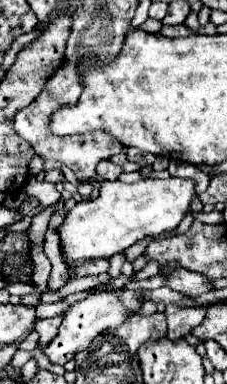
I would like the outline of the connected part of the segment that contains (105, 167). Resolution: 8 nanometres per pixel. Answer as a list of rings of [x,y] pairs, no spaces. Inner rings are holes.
[[[101,160],[99,164],[97,164],[96,168],[97,174],[102,179],[115,179],[115,176],[117,173],[115,172],[121,172],[121,166],[117,166],[117,164],[113,164],[111,160]],[[104,172],[106,172],[106,178],[104,178]]]

